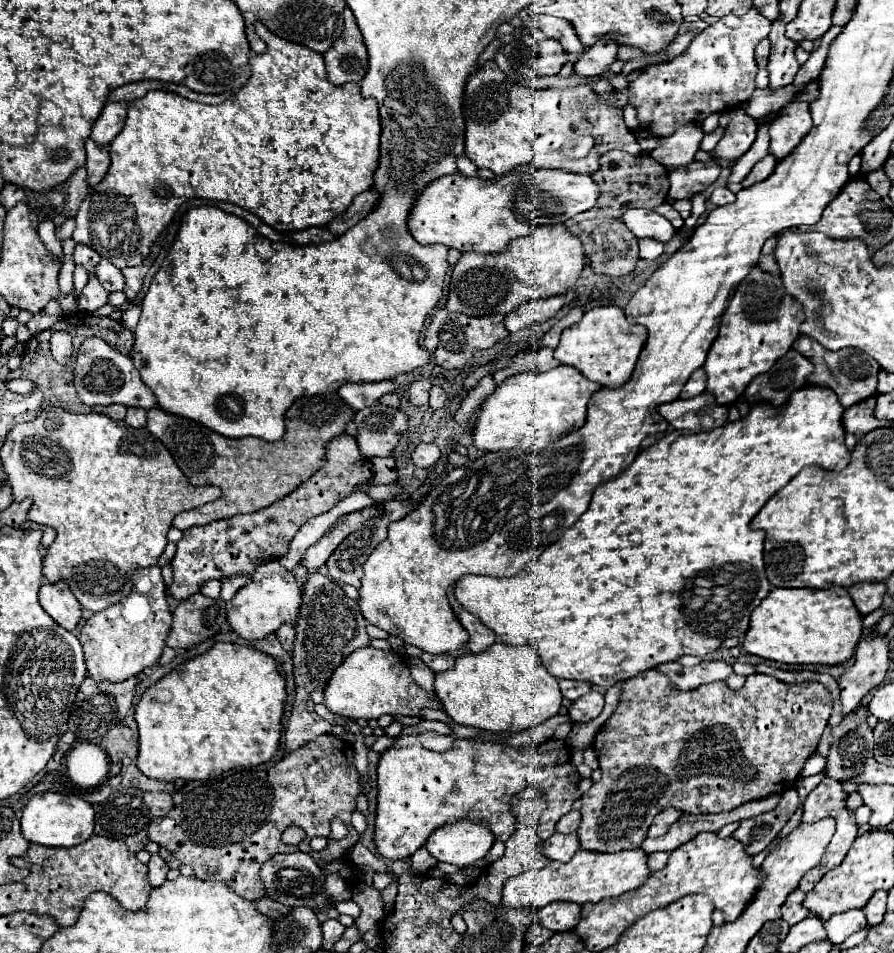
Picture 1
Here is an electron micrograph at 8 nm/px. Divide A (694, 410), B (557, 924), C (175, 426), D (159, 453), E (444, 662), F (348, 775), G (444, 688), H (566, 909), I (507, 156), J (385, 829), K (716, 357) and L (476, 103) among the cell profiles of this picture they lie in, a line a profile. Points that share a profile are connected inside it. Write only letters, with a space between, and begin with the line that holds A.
A
B H
C
D
E
F
G
I L
J
K

